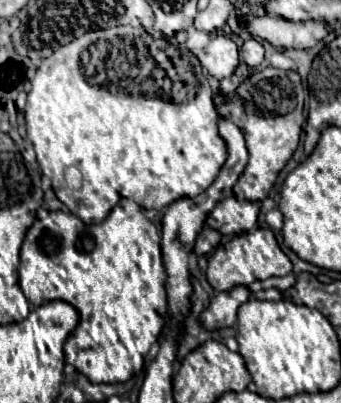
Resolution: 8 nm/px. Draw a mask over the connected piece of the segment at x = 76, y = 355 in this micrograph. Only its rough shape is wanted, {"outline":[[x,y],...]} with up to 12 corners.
{"outline":[[128,198],[86,226],[48,212],[20,288],[80,322],[94,384],[144,368],[168,314],[159,231]]}

